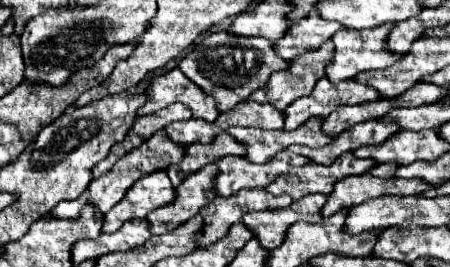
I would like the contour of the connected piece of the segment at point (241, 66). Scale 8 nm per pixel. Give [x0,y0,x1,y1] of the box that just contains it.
[178,32,288,112]

